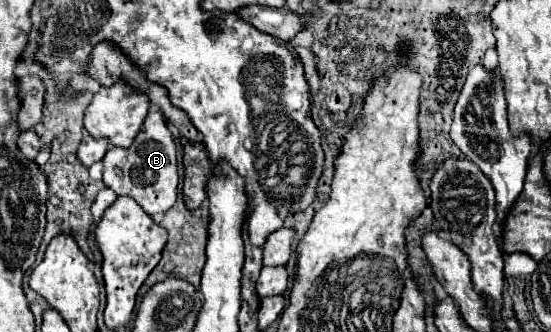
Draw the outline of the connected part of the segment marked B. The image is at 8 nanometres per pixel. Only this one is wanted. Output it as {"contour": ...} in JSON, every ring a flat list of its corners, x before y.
{"contour":[[151,108,147,120,135,142,129,148,111,146,103,158,103,184,115,190,119,196,131,196,141,204,141,208,153,216,157,212,167,212,177,200,177,146,173,134,159,108]]}

